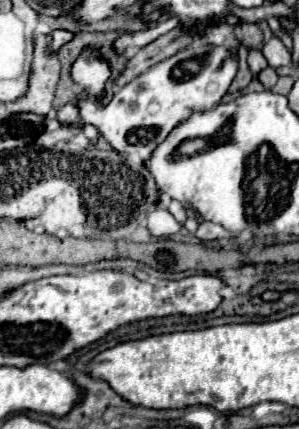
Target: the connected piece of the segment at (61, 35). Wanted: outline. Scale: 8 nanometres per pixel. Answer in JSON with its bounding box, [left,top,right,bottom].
[52,30,74,54]

